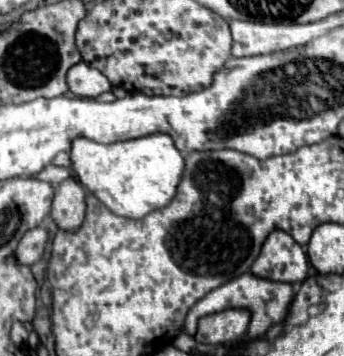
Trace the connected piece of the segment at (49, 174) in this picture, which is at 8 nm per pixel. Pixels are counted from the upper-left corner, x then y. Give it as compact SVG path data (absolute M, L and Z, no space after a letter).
M48 165L42 173L38 173L36 177L42 179L42 181L50 181L52 185L58 185L60 181L64 181L66 177L74 175L72 167L56 167L56 165Z

